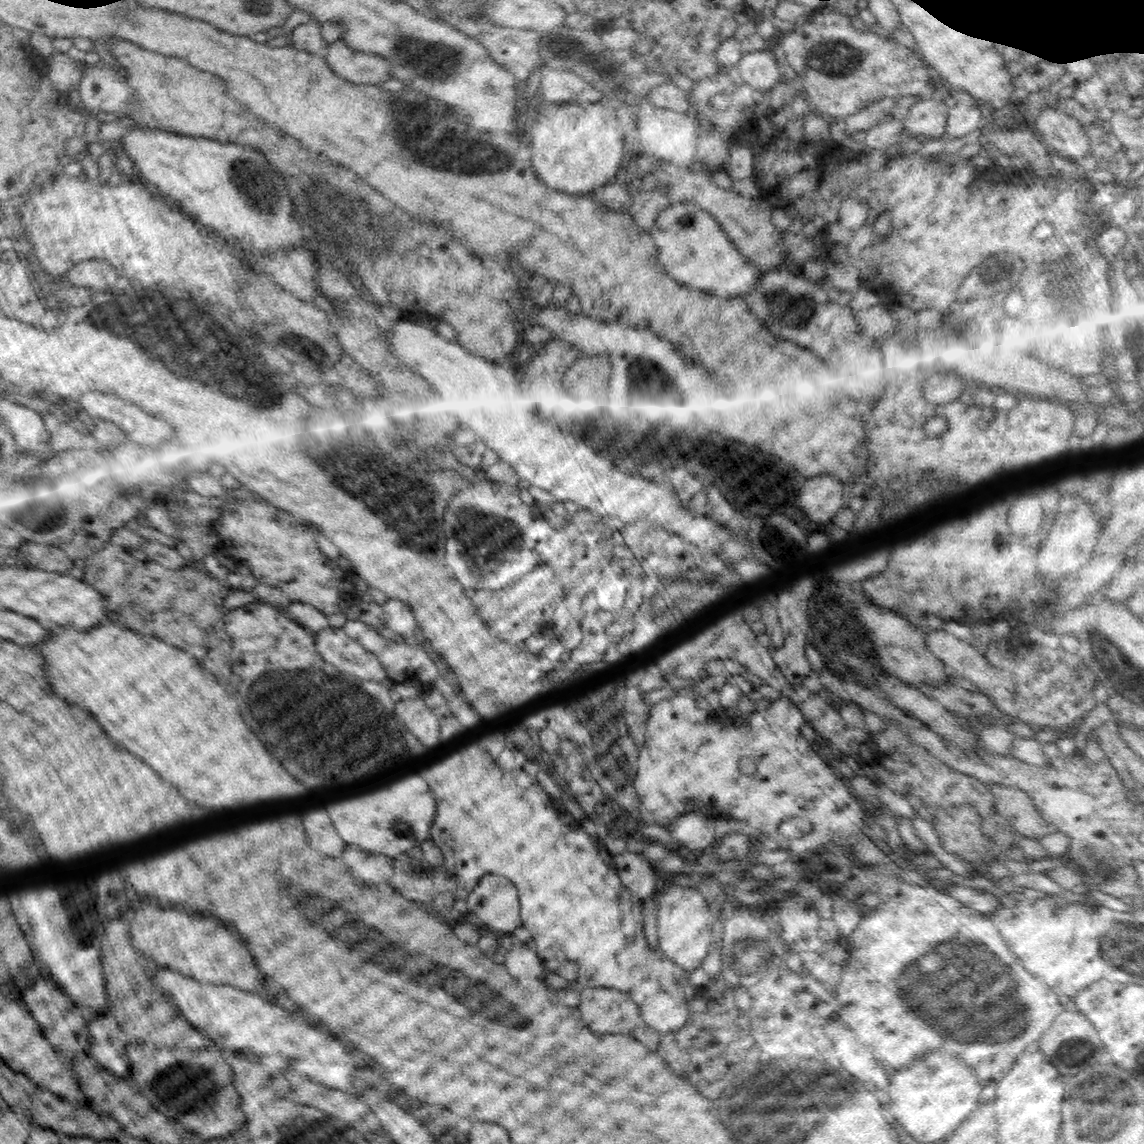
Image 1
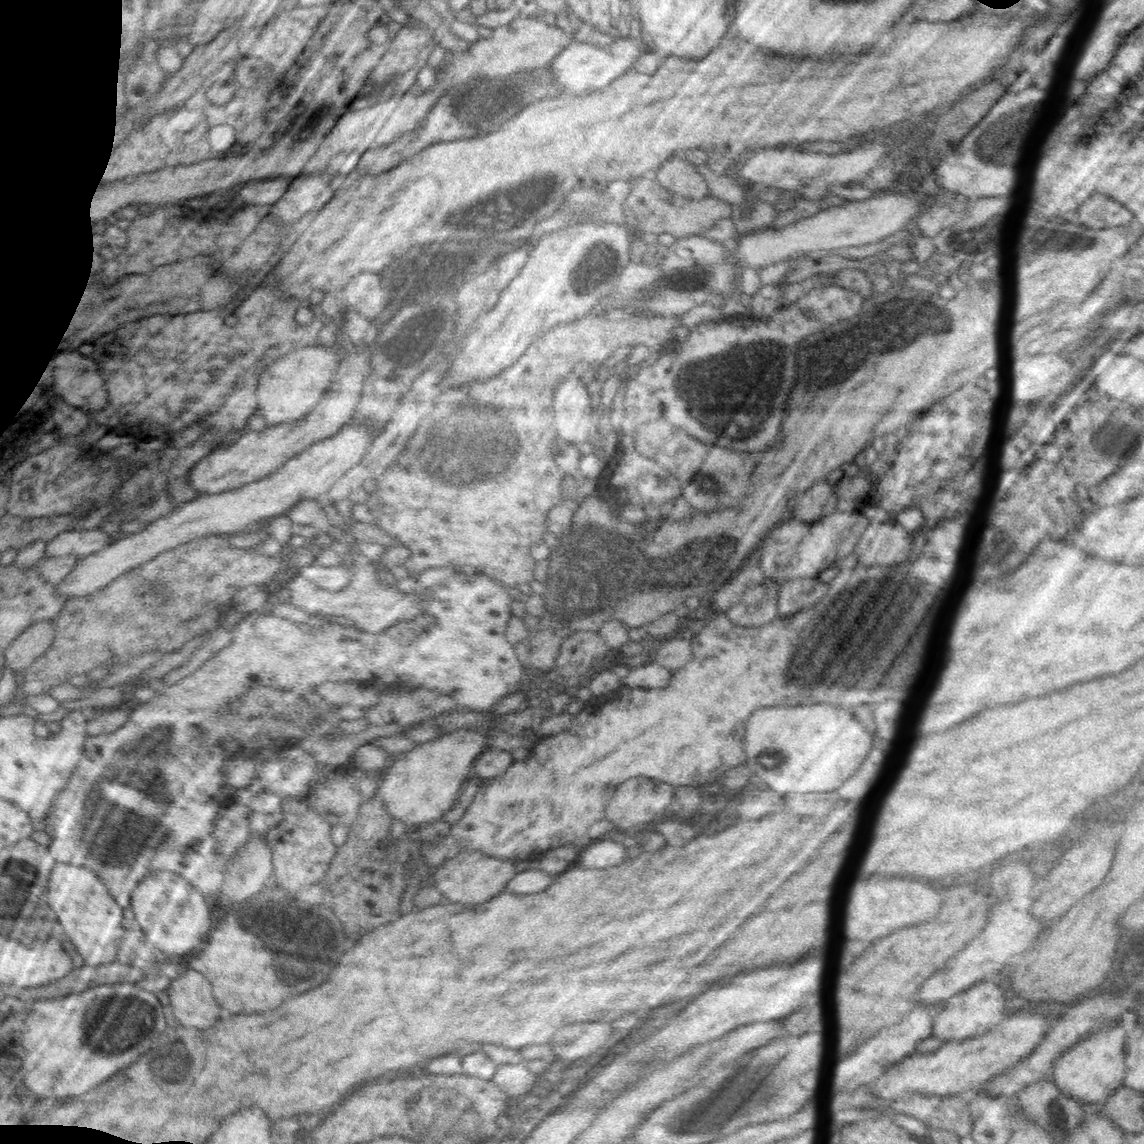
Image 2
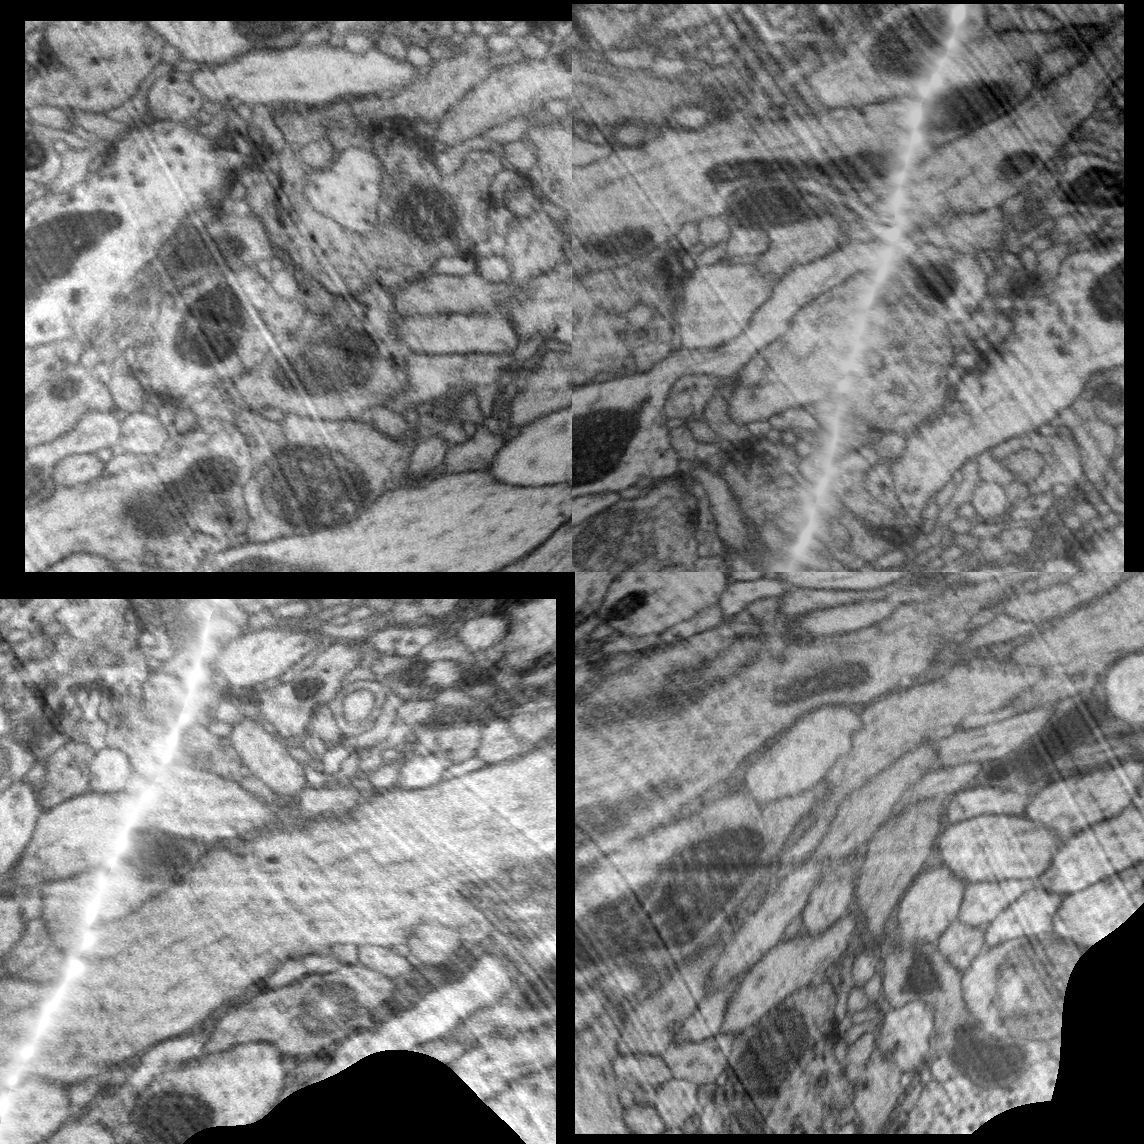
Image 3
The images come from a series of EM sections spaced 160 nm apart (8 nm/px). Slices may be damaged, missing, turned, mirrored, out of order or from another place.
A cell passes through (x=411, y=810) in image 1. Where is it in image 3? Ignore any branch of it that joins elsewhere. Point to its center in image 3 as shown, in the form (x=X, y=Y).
(x=676, y=581)

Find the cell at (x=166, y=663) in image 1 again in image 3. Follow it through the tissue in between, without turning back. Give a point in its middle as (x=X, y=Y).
(x=436, y=536)

